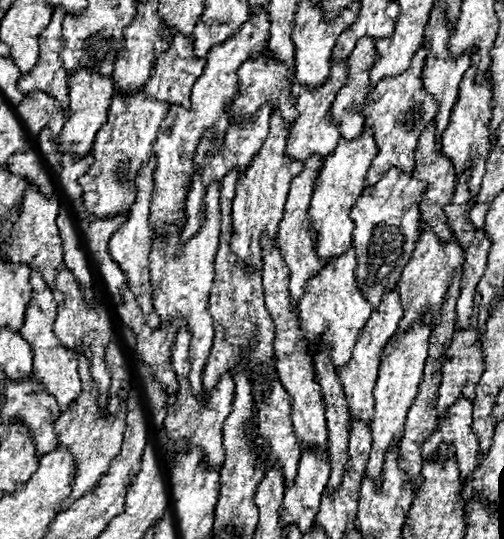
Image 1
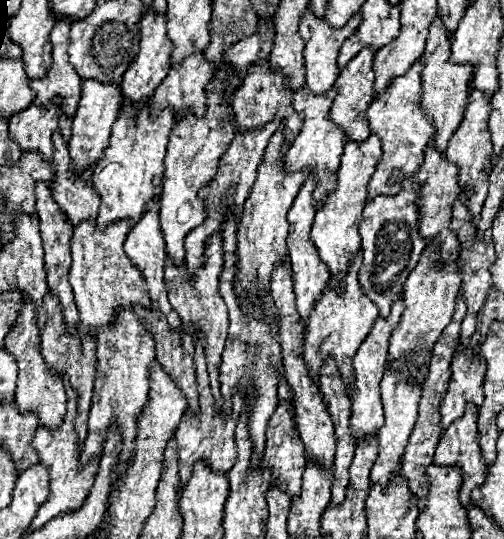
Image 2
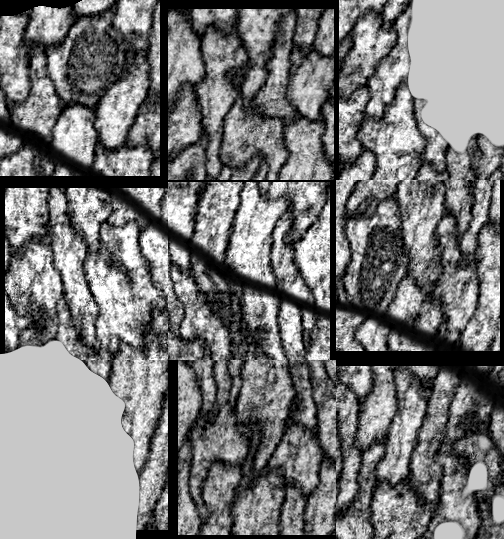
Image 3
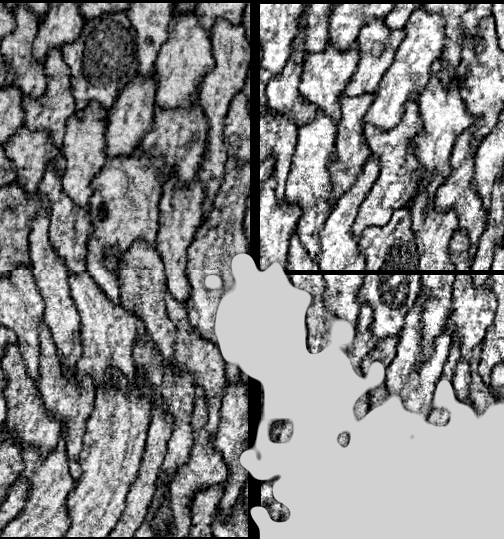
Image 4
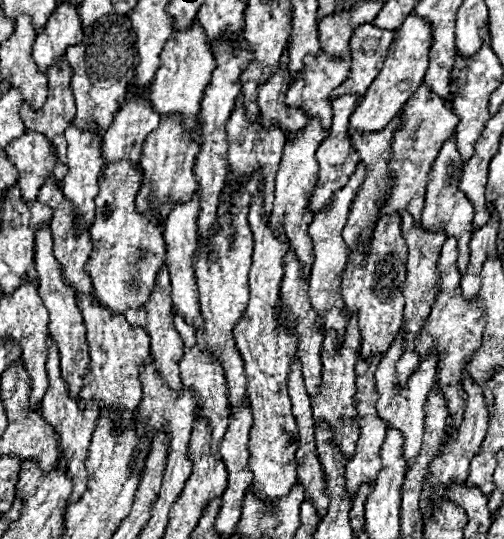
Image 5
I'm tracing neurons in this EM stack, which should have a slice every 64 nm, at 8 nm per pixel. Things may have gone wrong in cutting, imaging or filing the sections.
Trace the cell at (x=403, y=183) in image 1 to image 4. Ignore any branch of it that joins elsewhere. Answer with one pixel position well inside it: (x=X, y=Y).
(x=392, y=281)

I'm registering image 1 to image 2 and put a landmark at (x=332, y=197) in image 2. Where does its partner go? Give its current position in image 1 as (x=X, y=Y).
(x=322, y=201)

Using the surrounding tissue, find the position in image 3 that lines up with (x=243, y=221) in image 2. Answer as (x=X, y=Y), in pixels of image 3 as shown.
(x=229, y=237)

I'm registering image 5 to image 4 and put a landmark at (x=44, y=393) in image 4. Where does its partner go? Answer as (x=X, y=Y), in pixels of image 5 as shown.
(x=48, y=396)

